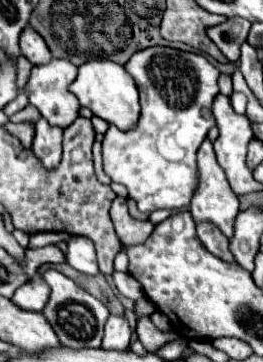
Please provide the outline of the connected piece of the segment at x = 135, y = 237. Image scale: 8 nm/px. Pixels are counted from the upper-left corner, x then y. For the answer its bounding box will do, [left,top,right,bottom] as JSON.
[110,197,154,247]

